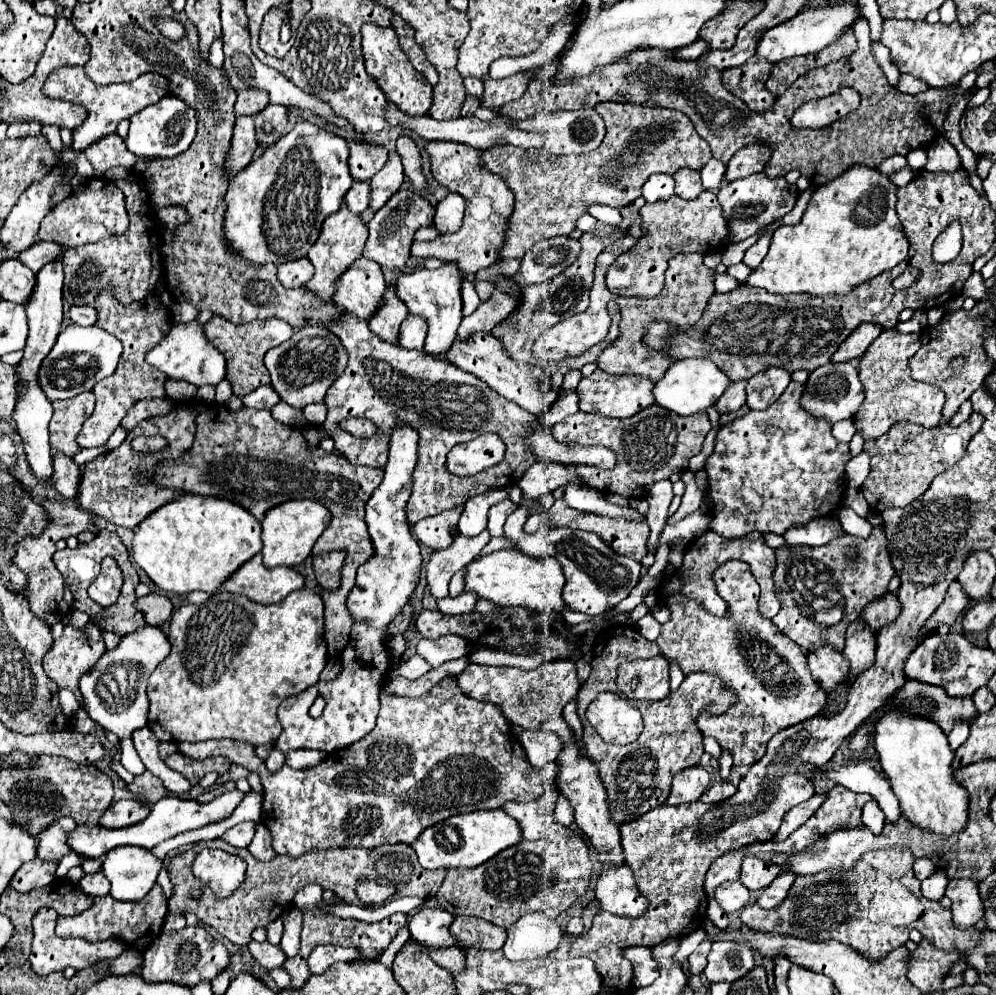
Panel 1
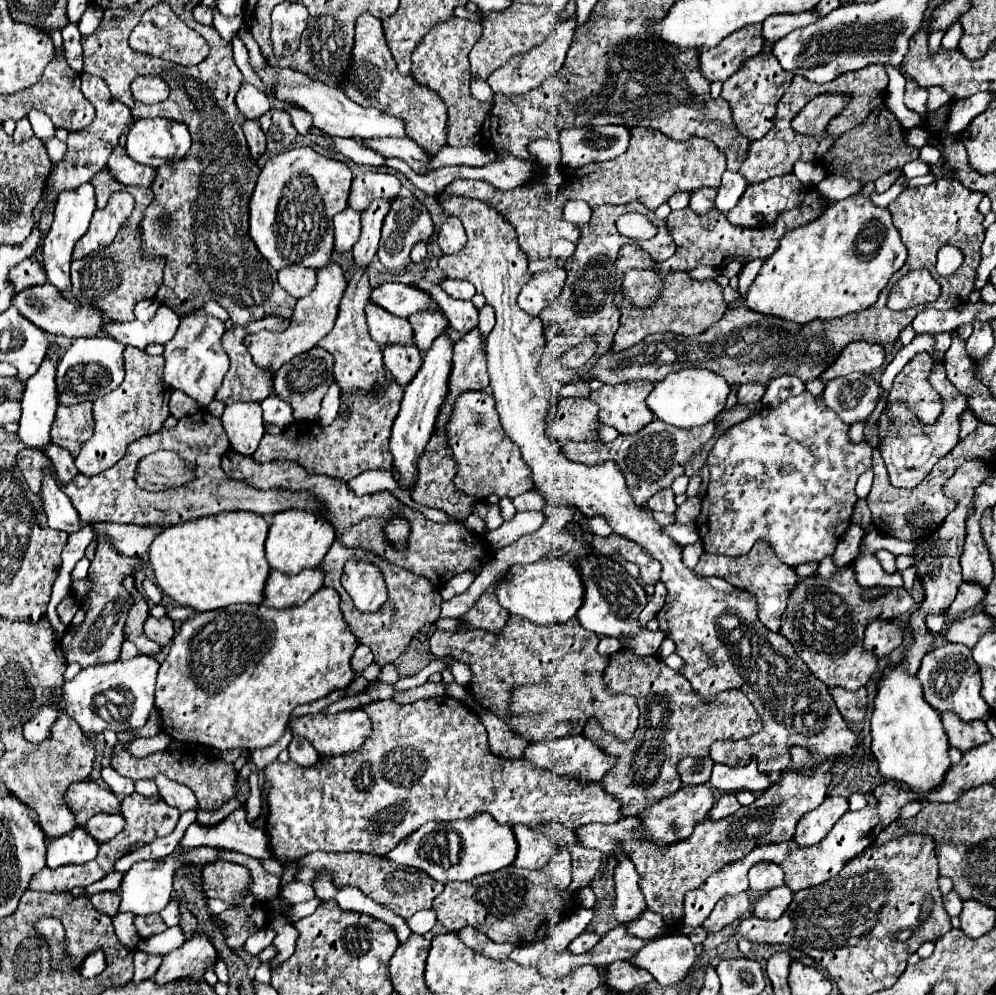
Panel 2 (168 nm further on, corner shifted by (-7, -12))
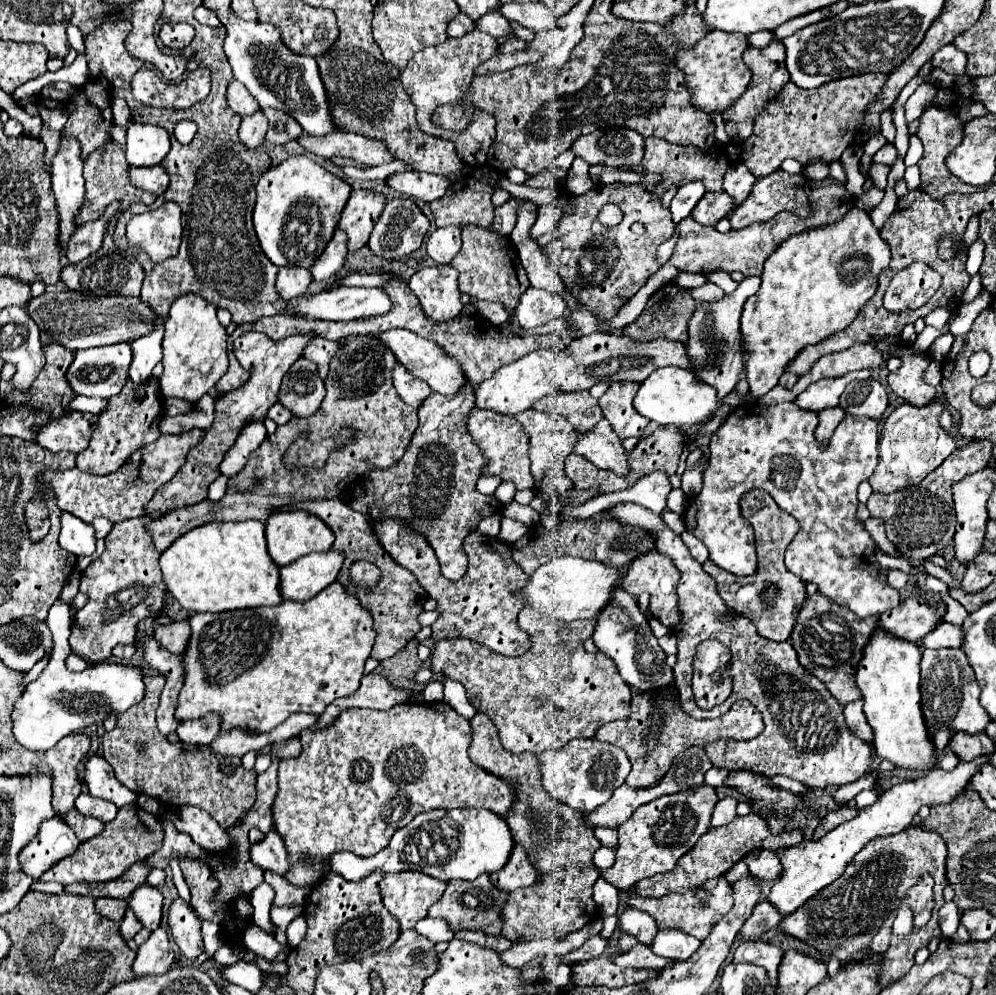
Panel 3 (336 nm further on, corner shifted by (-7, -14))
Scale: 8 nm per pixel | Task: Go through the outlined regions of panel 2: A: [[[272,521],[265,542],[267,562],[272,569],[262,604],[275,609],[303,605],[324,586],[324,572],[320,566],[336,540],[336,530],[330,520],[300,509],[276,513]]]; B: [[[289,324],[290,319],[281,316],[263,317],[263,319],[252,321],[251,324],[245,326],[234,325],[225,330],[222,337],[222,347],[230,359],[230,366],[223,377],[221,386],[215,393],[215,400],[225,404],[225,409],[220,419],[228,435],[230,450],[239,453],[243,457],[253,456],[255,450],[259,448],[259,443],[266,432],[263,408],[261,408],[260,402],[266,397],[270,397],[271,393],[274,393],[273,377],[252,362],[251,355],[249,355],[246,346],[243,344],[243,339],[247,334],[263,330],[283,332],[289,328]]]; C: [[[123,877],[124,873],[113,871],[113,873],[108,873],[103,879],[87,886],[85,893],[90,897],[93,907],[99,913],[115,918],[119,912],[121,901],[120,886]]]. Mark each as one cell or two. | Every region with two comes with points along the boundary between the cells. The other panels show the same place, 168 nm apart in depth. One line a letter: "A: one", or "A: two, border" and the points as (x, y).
A: two, border (319, 567), (303, 568), (294, 574), (272, 569)
B: two, border (259, 402), (253, 400), (238, 401), (225, 406)
C: two, border (119, 892), (116, 890), (105, 890), (96, 892), (90, 897)

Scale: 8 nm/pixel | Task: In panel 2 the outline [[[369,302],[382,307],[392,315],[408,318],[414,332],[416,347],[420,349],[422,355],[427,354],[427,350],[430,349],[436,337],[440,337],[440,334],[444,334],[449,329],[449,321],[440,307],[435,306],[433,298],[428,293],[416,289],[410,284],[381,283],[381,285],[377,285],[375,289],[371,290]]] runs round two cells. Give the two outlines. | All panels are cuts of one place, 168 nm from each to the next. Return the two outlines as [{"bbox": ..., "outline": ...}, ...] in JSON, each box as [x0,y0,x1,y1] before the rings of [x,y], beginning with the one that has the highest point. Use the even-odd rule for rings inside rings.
[{"bbox":[369,283,435,318],"outline":[[[381,283],[371,290],[369,302],[392,315],[408,318],[422,309],[435,307],[433,298],[422,290],[403,283]]]},{"bbox":[408,306,449,355],"outline":[[[437,306],[411,314],[408,321],[414,332],[416,347],[422,355],[427,354],[436,337],[440,337],[440,334],[449,329],[449,321]]]}]

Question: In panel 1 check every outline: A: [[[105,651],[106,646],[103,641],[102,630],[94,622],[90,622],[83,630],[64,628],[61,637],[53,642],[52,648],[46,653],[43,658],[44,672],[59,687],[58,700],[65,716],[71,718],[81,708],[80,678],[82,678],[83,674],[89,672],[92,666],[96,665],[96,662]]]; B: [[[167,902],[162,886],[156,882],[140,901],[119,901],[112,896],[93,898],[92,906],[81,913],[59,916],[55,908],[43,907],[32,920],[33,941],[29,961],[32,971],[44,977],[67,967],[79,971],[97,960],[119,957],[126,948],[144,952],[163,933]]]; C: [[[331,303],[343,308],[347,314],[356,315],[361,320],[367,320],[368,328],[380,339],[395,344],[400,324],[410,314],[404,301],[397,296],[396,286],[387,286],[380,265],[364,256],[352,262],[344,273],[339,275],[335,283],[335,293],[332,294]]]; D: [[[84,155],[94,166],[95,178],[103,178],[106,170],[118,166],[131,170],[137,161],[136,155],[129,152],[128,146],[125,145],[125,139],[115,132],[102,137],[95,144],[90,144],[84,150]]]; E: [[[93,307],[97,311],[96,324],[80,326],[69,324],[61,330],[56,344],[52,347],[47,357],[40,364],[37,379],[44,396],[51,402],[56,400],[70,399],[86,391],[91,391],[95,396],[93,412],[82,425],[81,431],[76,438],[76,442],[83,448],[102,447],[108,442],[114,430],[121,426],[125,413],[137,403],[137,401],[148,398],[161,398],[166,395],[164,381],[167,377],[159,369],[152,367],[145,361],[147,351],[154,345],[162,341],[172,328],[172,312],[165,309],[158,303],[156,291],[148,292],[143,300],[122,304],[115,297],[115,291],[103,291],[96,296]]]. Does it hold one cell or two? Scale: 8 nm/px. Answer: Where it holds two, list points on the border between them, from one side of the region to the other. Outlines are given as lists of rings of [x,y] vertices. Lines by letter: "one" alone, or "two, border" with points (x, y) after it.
A: two, border (59, 689), (66, 688), (81, 702)
B: two, border (58, 915), (54, 931), (59, 936), (90, 941), (114, 937), (127, 947)
C: two, border (386, 285), (382, 293), (382, 300), (367, 320)
D: one
E: two, border (94, 324), (112, 334), (121, 343), (122, 349), (113, 372), (100, 380), (92, 389)

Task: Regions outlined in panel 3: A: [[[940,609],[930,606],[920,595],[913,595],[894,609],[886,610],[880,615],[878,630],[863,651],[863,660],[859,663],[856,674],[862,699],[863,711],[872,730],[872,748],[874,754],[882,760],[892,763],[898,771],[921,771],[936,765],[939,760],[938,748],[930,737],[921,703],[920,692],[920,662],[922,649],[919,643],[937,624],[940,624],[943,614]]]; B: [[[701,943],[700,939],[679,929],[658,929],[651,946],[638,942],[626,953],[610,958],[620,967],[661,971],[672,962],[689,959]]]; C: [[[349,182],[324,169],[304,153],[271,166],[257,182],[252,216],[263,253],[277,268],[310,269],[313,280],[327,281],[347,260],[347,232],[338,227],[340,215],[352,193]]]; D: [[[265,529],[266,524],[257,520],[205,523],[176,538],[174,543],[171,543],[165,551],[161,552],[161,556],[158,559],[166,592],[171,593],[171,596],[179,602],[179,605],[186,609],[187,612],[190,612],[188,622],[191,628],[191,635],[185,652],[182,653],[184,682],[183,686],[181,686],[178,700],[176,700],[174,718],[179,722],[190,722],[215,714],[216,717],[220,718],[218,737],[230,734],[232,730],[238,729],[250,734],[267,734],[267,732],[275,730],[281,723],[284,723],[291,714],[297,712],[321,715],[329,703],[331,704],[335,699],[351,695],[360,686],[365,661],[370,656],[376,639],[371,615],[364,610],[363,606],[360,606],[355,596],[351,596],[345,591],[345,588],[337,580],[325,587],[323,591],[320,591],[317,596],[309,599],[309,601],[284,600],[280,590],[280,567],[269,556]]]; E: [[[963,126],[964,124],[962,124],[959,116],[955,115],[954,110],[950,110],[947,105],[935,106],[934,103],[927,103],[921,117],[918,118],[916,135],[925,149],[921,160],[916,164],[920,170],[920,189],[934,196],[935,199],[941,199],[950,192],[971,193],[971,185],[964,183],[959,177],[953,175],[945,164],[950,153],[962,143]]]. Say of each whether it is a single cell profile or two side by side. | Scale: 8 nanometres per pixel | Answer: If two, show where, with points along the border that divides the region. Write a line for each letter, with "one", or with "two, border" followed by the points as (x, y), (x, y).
A: two, border (879, 629), (903, 640), (918, 644)
B: two, border (650, 946), (656, 954), (667, 956), (672, 961)
C: two, border (337, 225), (321, 254), (309, 268)
D: two, border (284, 600), (274, 605), (236, 608), (221, 612), (190, 613)
E: one

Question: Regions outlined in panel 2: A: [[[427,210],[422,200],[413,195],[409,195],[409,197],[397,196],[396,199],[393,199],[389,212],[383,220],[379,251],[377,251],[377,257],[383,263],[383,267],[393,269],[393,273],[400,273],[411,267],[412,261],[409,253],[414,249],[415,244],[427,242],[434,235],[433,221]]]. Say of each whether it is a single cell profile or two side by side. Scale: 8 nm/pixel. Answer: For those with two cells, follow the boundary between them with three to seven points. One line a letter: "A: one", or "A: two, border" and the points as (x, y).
A: one

